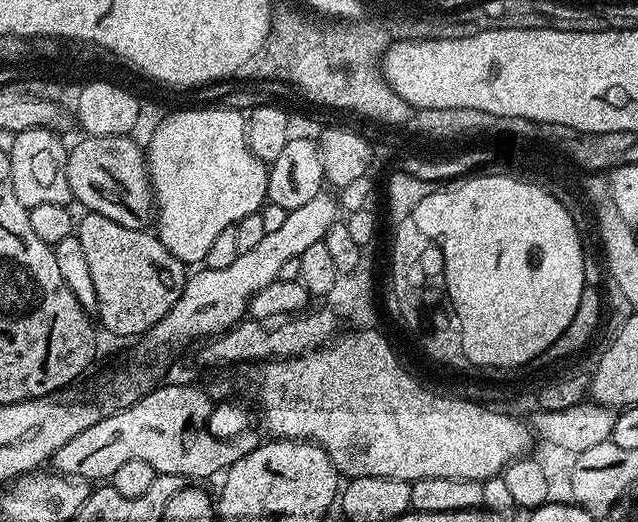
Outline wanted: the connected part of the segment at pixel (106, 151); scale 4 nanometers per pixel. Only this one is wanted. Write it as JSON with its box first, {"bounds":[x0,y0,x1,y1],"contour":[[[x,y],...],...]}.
{"bounds":[66,135,154,230],"contour":[[[87,135],[81,136],[81,141],[74,144],[68,150],[68,162],[66,163],[66,179],[70,179],[70,191],[74,198],[75,204],[78,206],[85,205],[83,208],[90,213],[98,215],[106,215],[106,219],[114,219],[114,223],[122,223],[122,227],[130,227],[131,229],[147,230],[154,221],[154,198],[152,195],[152,181],[148,177],[148,162],[146,160],[145,150],[136,141],[132,141],[131,136],[126,137],[90,137]]]}

